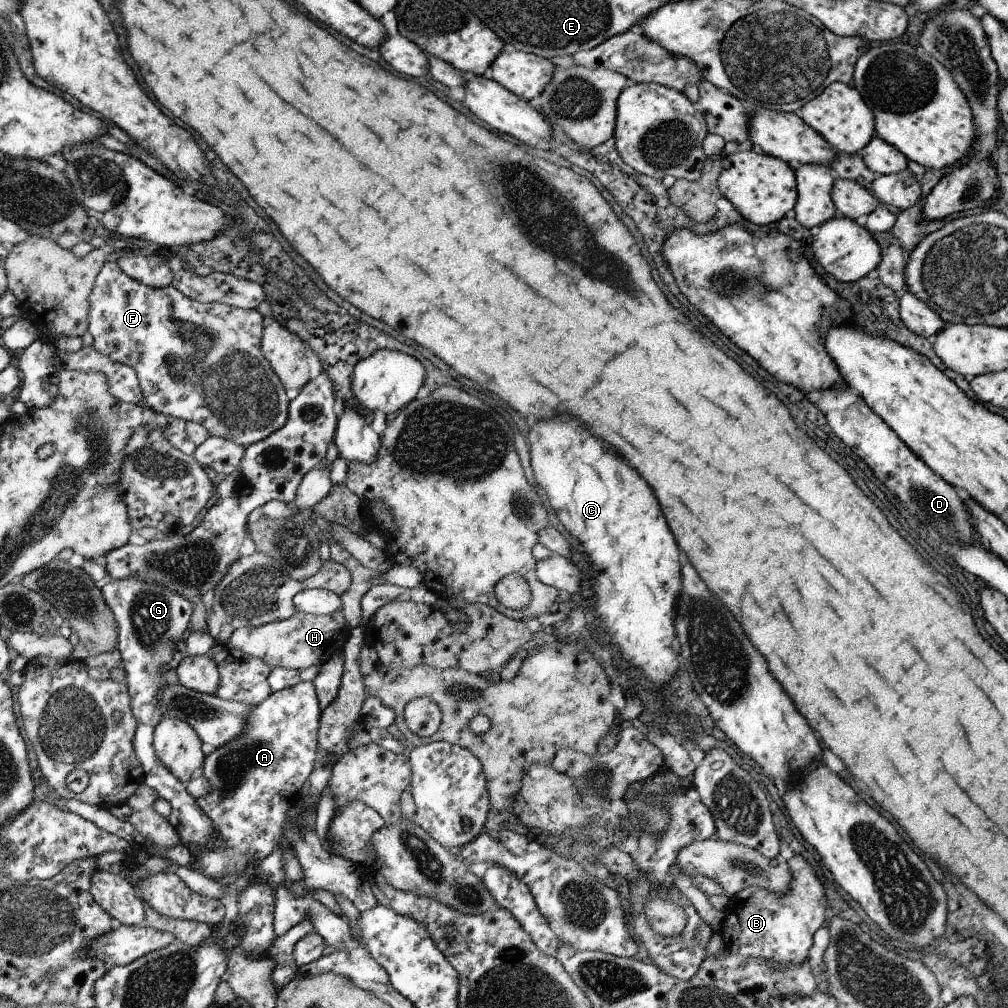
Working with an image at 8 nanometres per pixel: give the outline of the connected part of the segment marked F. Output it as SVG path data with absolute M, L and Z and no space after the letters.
M115 262L100 270L96 294L92 294L93 348L112 361L130 366L137 375L145 406L154 413L204 426L214 437L248 447L283 429L290 417L288 398L279 376L272 372L260 350L262 312L234 308L226 303L200 303L187 298L174 286L151 288L127 276Z

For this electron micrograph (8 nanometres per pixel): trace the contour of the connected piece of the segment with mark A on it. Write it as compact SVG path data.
M307 681L299 683L297 686L273 693L267 700L264 700L260 705L256 705L249 716L247 717L247 725L241 732L241 734L234 738L227 745L216 748L214 752L208 754L207 762L204 762L202 775L211 784L211 790L204 796L196 799L196 803L199 804L199 808L212 820L213 828L215 829L215 841L208 841L207 843L200 843L198 846L187 846L191 854L191 869L199 871L207 878L229 882L228 876L238 877L248 870L251 871L254 868L253 861L266 859L276 848L279 846L280 837L285 834L285 825L287 824L287 818L291 807L295 804L296 799L301 798L301 791L304 788L308 788L311 775L314 773L314 764L316 762L316 754L319 744L319 730L321 728L320 722L322 722L322 710L319 706L318 694L315 690L315 684Z

